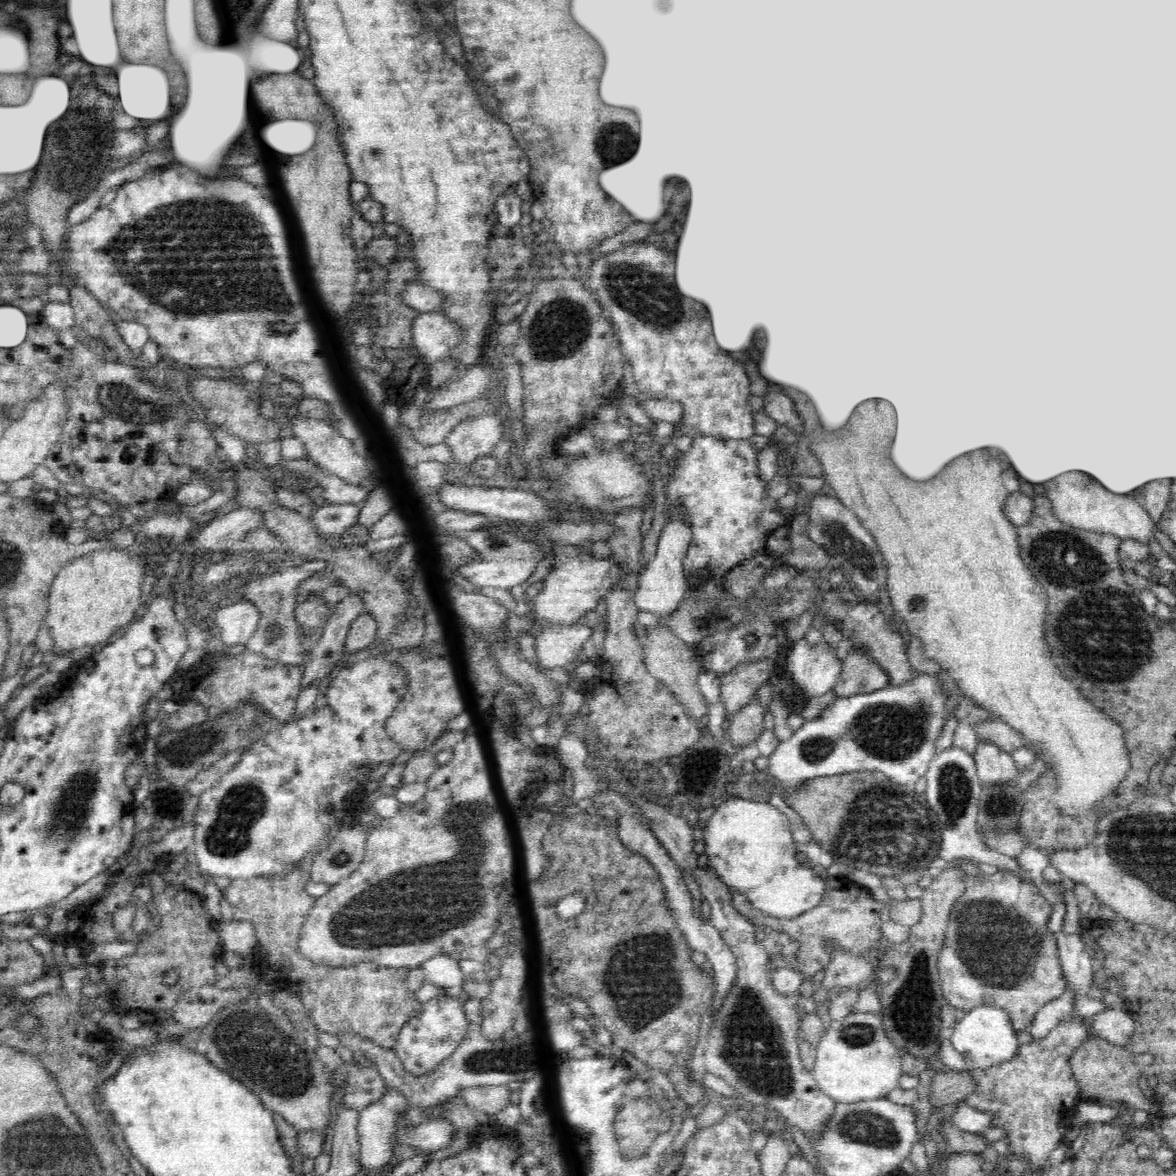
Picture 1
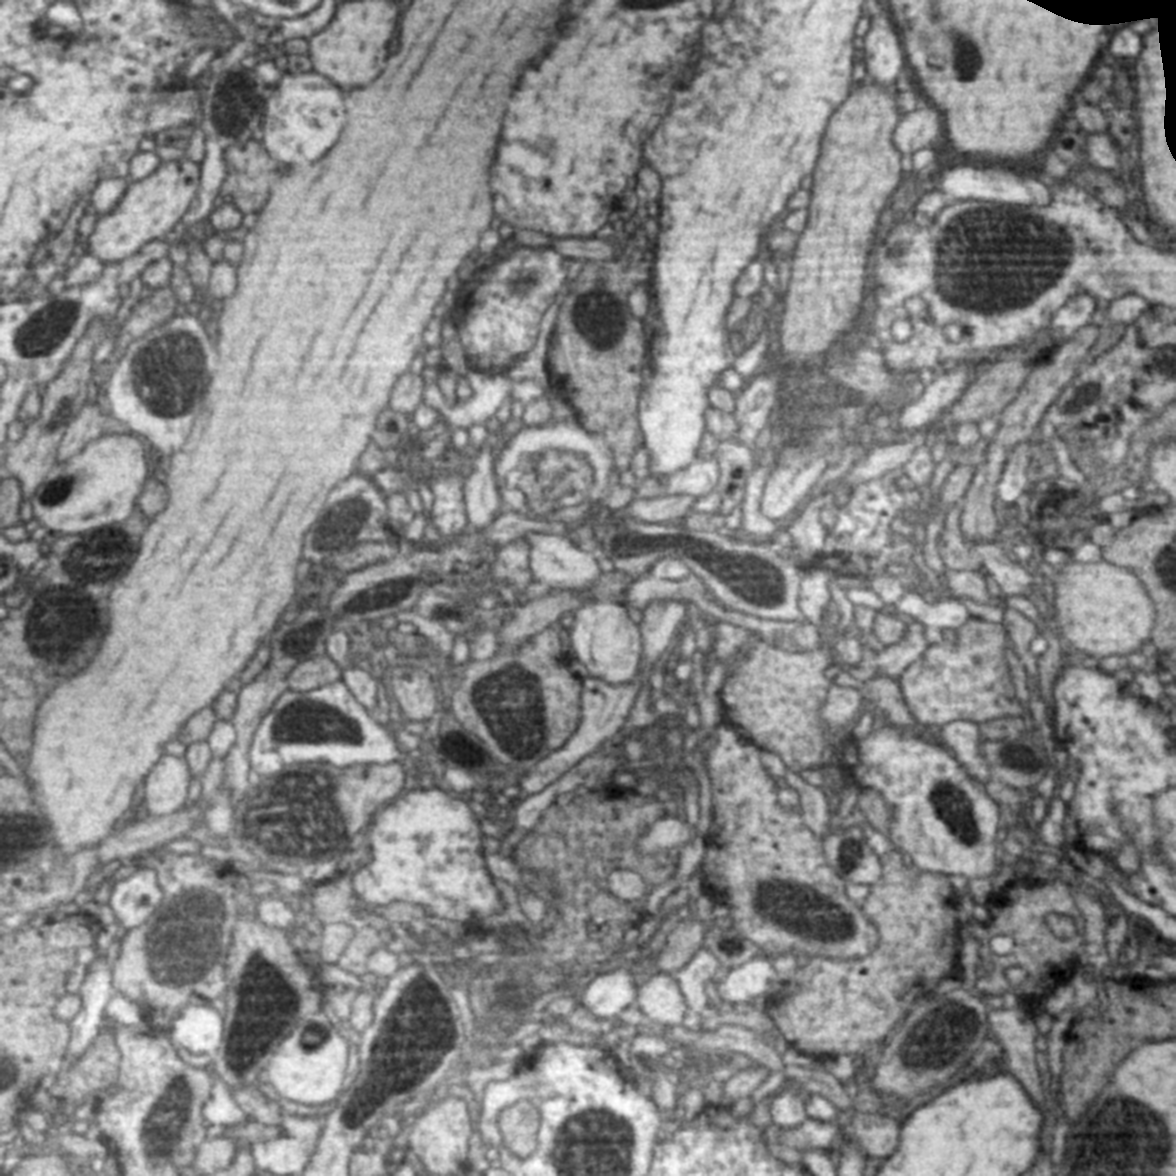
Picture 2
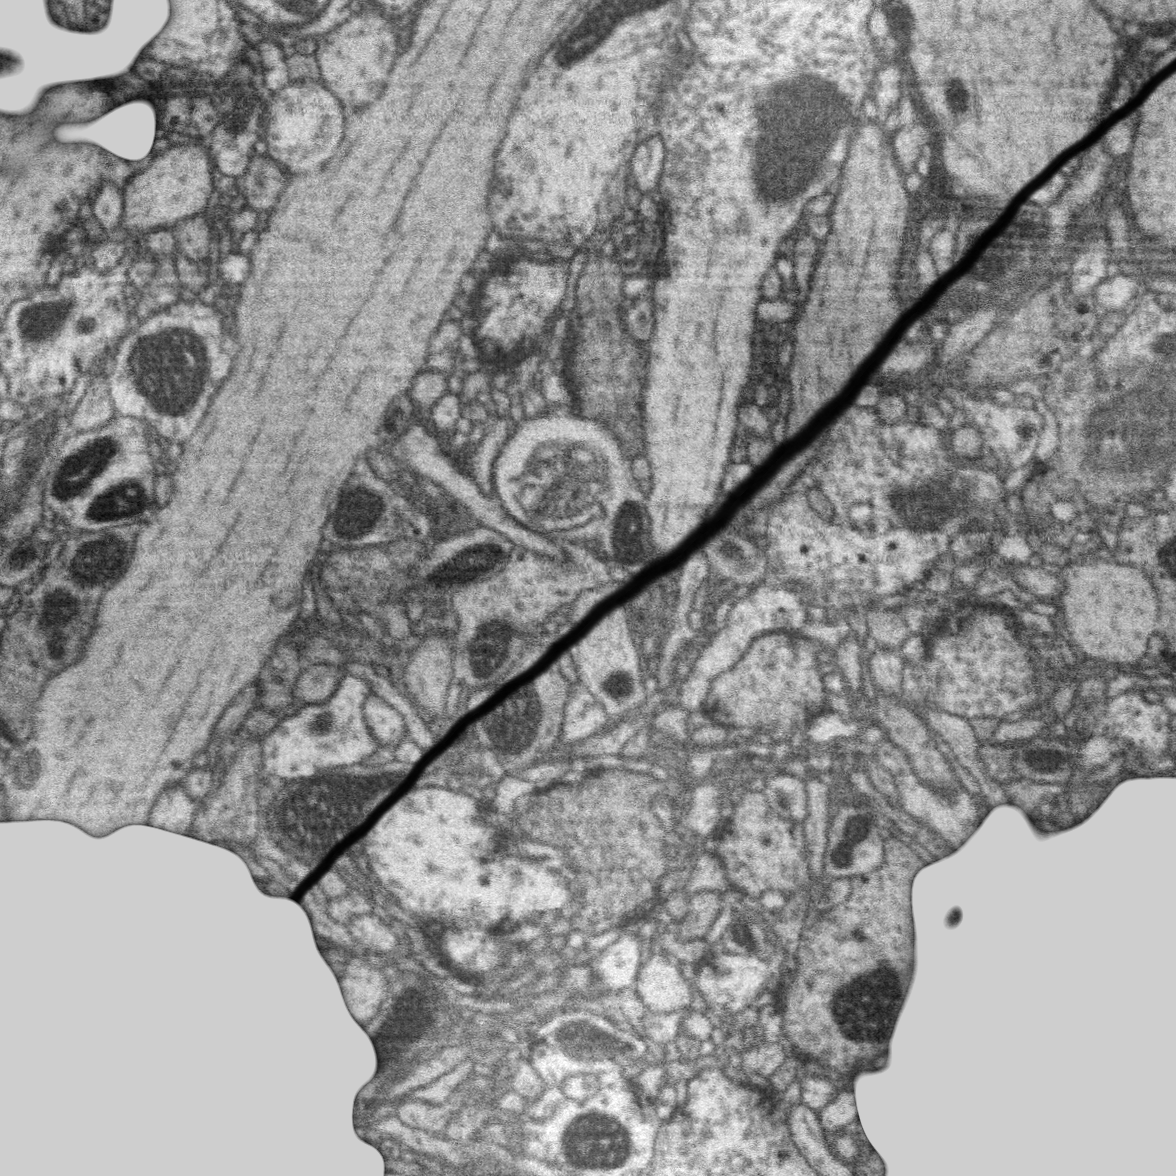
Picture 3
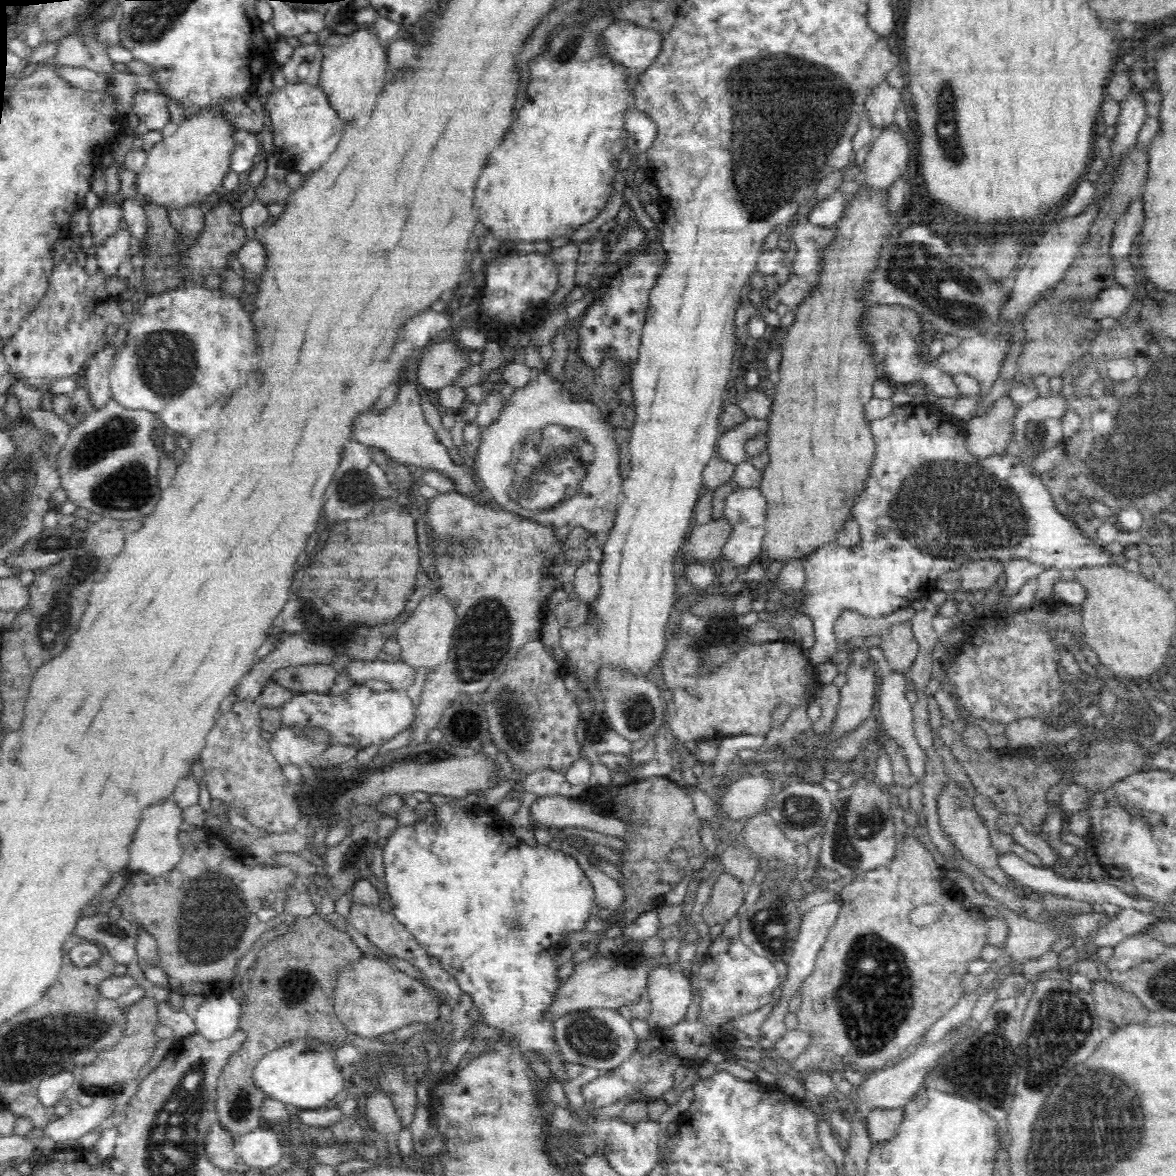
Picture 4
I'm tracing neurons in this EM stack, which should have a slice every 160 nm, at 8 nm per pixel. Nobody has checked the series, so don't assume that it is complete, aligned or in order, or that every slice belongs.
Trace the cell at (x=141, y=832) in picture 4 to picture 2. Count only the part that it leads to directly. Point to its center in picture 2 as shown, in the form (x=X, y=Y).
(x=166, y=790)

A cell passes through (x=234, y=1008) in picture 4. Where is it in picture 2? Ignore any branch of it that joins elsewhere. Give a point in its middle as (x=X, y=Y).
(x=199, y=1029)

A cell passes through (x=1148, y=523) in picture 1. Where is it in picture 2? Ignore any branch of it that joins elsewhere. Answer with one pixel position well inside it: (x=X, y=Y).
(x=102, y=485)

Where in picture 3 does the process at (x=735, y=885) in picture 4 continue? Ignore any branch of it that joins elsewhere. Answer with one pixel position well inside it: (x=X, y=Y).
(x=703, y=910)

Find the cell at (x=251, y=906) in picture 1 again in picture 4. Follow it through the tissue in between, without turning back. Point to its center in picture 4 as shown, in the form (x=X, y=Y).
(x=880, y=982)

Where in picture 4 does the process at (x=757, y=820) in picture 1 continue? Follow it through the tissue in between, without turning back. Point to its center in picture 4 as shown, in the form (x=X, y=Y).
(x=492, y=911)

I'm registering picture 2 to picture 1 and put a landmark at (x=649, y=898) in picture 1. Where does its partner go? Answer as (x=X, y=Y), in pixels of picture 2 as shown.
(x=511, y=894)

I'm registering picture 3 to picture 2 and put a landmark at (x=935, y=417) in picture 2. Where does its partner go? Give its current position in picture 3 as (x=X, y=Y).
(x=921, y=402)

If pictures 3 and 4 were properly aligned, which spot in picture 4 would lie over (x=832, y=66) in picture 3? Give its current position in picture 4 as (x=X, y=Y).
(x=827, y=61)

